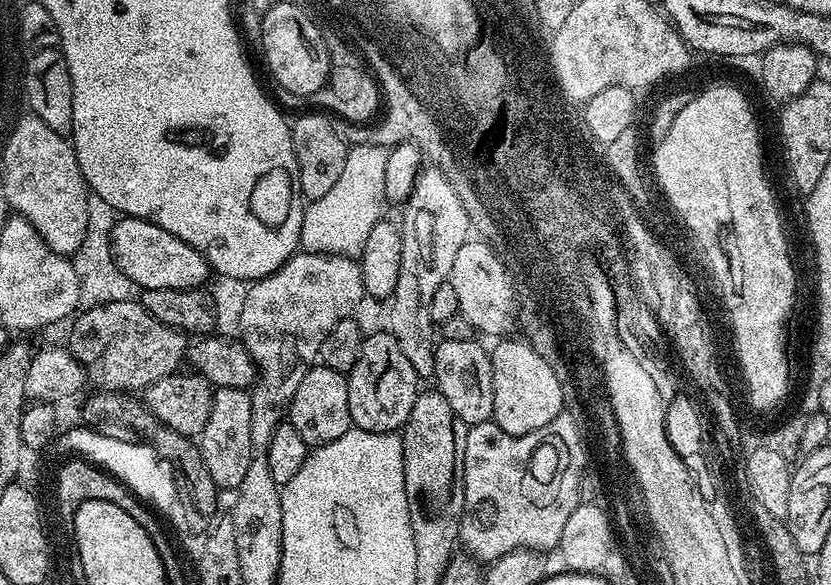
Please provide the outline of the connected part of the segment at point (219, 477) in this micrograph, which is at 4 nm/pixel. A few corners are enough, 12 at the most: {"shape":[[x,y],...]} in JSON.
{"shape":[[217,388],[198,447],[220,490],[252,461],[251,395]]}

